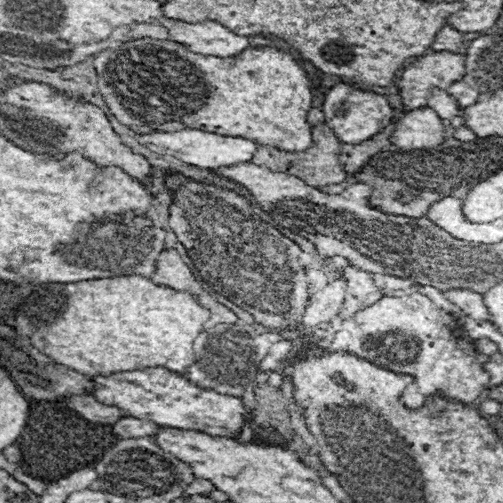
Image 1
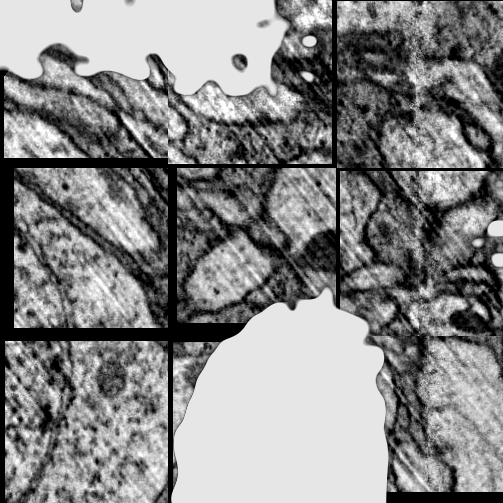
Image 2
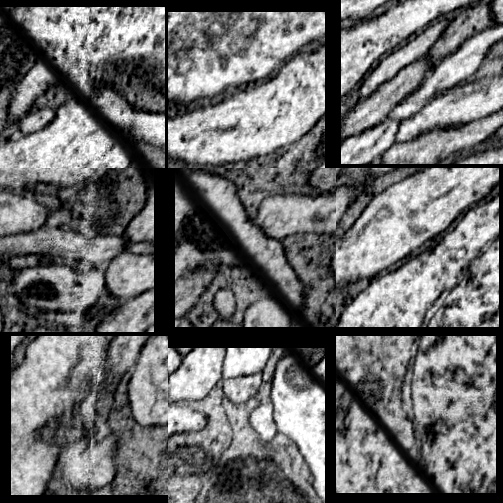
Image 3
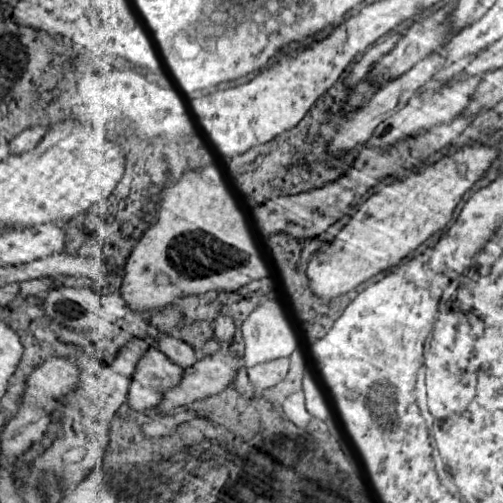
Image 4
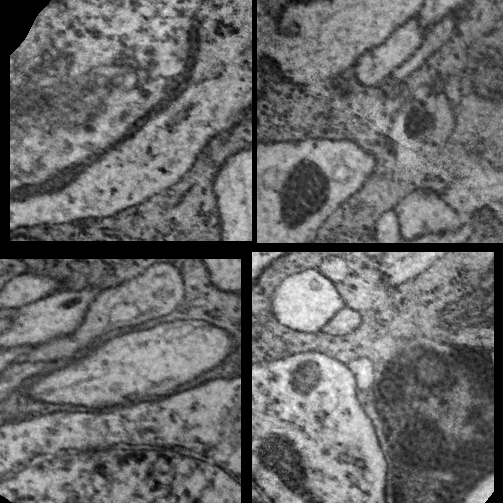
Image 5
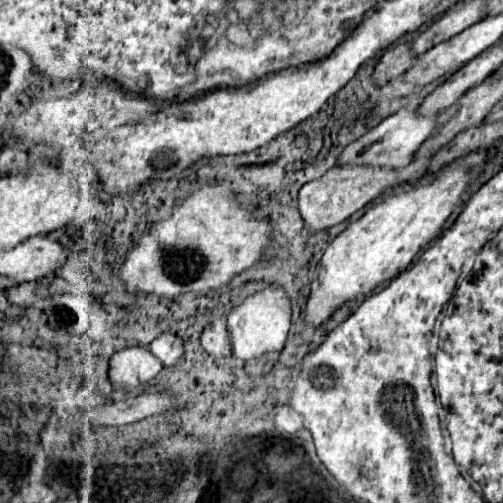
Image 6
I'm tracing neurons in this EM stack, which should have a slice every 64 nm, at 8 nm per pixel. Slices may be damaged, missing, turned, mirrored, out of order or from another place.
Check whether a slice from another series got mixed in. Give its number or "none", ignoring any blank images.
1

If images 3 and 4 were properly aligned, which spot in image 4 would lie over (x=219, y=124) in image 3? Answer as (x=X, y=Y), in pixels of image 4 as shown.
(x=216, y=110)

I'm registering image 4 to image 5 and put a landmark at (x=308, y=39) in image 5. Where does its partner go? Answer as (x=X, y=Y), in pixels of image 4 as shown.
(x=67, y=173)

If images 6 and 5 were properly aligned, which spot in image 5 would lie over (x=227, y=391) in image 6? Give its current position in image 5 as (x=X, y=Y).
(x=370, y=310)

